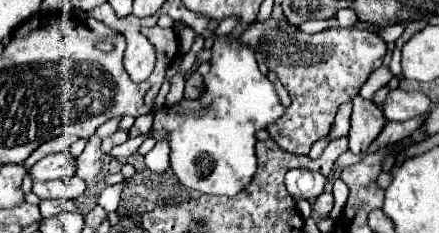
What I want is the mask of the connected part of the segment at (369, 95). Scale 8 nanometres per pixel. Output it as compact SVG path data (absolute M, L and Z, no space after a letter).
M377 67L375 69L375 73L371 73L369 75L369 81L365 83L365 87L359 91L359 95L361 97L365 97L365 99L373 99L375 97L375 93L381 89L381 87L385 87L389 81L391 81L391 71L387 69L387 67Z

